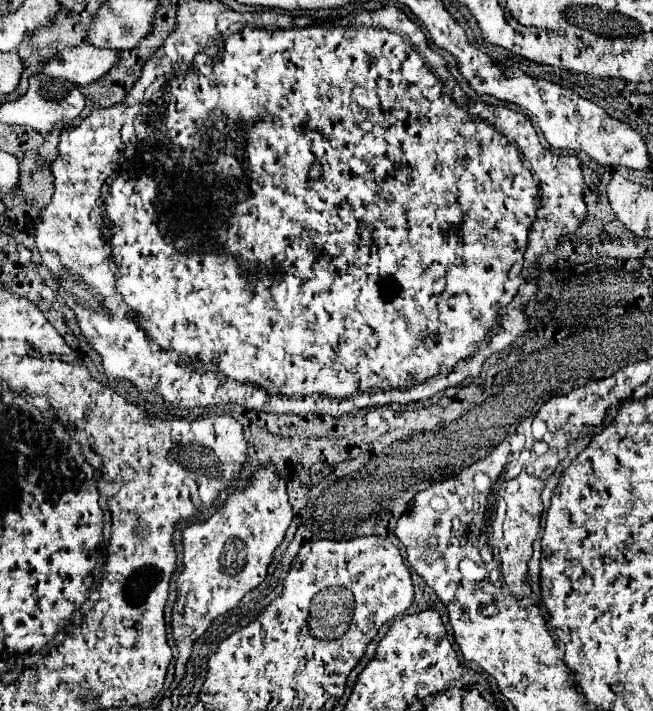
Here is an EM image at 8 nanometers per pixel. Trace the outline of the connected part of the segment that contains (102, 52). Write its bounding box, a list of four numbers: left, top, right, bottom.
[42,44,118,86]

